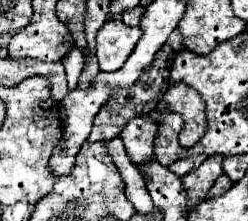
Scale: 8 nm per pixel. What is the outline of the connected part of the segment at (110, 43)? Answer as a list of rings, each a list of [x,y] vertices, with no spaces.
[[[120,20],[104,22],[96,36],[96,58],[100,62],[100,70],[118,70],[134,50],[140,36],[140,28],[126,26]]]

